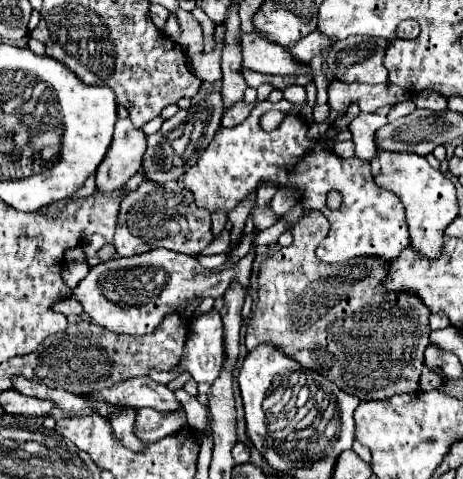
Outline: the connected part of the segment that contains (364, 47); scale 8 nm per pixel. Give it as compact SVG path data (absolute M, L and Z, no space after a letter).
M349 36L337 40L327 56L327 76L343 82L385 84L387 68L383 64L389 42L371 36Z

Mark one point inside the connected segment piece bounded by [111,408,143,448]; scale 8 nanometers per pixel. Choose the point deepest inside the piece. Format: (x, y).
(123, 421)

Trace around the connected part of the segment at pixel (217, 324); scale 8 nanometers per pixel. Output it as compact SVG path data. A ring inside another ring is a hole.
M217 310L199 316L191 326L193 336L187 338L183 356L173 368L175 372L189 372L195 380L215 382L225 364L225 336L223 322Z

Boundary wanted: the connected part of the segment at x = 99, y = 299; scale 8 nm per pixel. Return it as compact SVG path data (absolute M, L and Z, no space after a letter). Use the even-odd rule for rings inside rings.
M155 248L147 254L131 258L113 258L93 266L89 274L73 290L77 300L83 304L83 310L93 318L95 324L115 332L143 336L153 332L167 314L179 314L187 304L201 298L221 298L229 288L231 280L239 276L239 282L249 288L251 262L255 252L249 252L239 262L235 272L229 270L207 270L195 256L177 254L167 248Z

